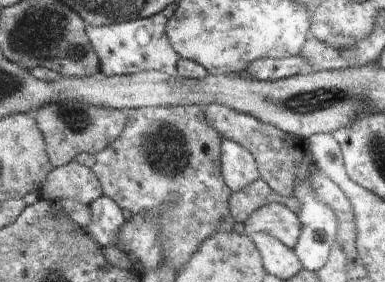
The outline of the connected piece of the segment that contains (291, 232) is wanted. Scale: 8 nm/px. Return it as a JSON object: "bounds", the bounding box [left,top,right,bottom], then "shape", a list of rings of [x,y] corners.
{"bounds":[245,203,301,249],"shape":[[[271,203],[262,206],[245,223],[246,234],[262,232],[280,240],[286,247],[294,249],[301,237],[301,220],[284,204]]]}

